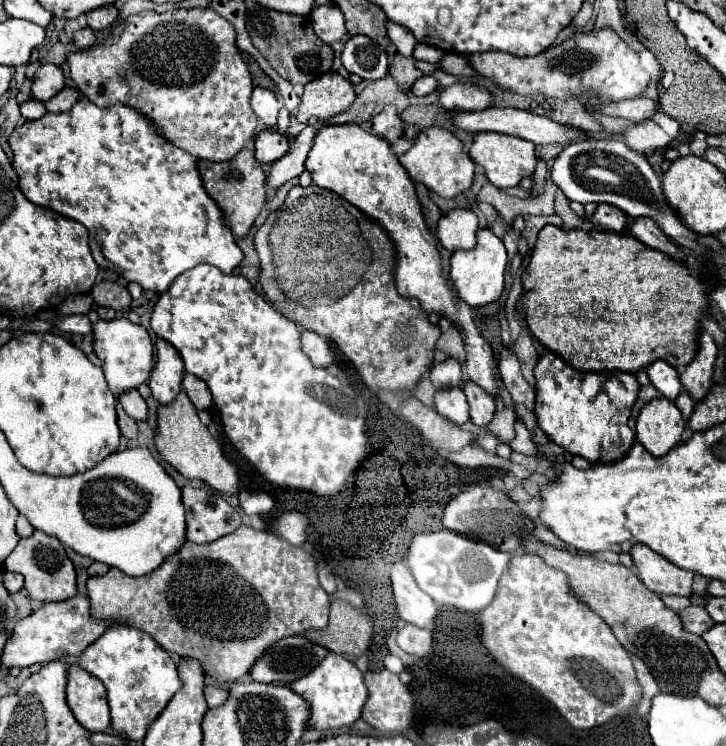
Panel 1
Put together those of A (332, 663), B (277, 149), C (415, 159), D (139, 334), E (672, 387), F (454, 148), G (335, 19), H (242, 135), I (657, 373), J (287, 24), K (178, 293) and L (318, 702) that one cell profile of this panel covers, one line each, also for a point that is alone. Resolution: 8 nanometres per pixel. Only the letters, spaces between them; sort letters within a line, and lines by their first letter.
A L
B
C F
D
E I
G
H
J
K

